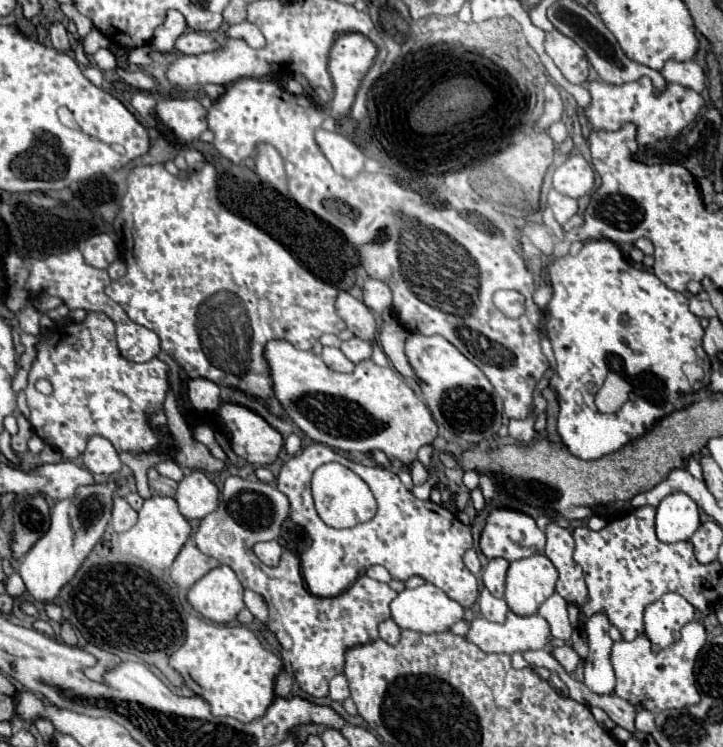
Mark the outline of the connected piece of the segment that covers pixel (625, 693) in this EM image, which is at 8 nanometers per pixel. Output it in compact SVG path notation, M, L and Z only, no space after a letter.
M692 621L682 629L680 641L676 641L672 647L660 651L658 655L652 653L650 641L640 635L634 641L616 641L612 645L612 667L616 673L616 689L614 693L622 699L626 699L636 709L646 709L652 713L666 711L666 709L680 709L700 703L700 693L696 689L694 679L694 663L698 657L698 651L706 643L706 629L702 623Z

